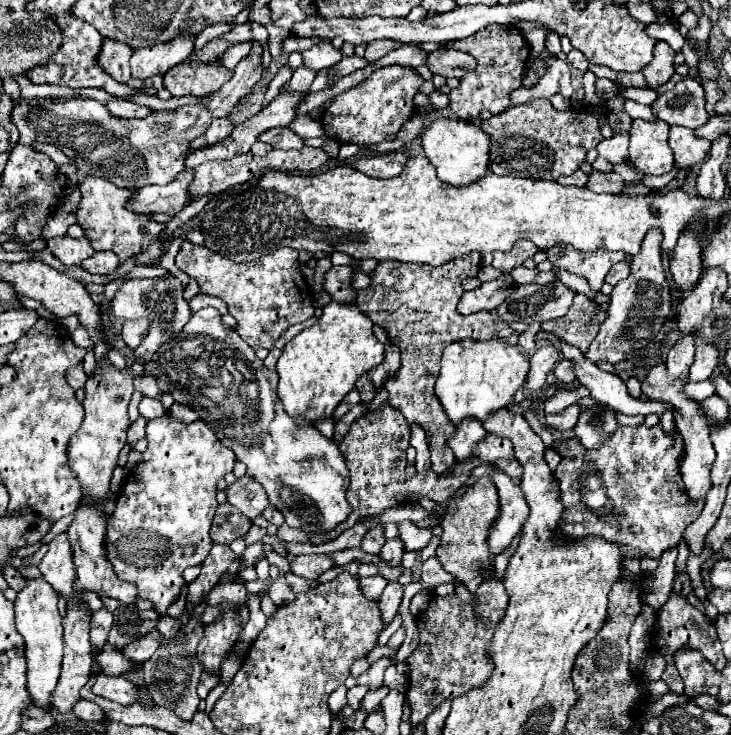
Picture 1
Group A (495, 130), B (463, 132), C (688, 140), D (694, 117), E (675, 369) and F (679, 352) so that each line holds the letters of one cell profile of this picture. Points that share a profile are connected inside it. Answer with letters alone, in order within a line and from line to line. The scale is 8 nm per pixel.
A
B
C
D
E F

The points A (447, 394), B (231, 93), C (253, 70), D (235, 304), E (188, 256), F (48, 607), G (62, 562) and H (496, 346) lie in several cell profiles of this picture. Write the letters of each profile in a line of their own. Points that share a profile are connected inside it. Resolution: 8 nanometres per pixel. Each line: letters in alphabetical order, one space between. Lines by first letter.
A H
B C
D E
F
G

